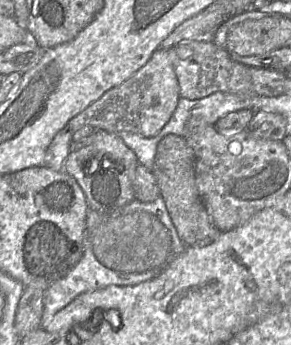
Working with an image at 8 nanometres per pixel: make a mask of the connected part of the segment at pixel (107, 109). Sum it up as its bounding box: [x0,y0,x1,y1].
[46,49,180,170]

